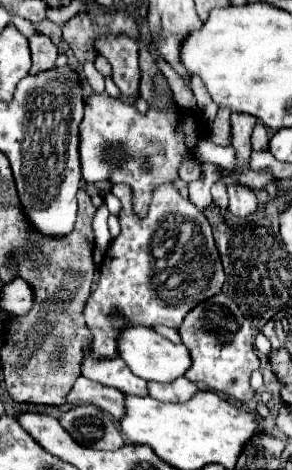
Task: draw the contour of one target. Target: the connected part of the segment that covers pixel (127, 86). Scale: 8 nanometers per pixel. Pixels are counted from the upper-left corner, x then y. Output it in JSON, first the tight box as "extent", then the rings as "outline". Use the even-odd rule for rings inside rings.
{"extent":[97,36,139,100],"outline":[[[127,36],[101,38],[97,50],[109,60],[113,68],[113,82],[119,86],[121,94],[129,100],[139,98],[139,62],[137,62],[137,42]]]}

